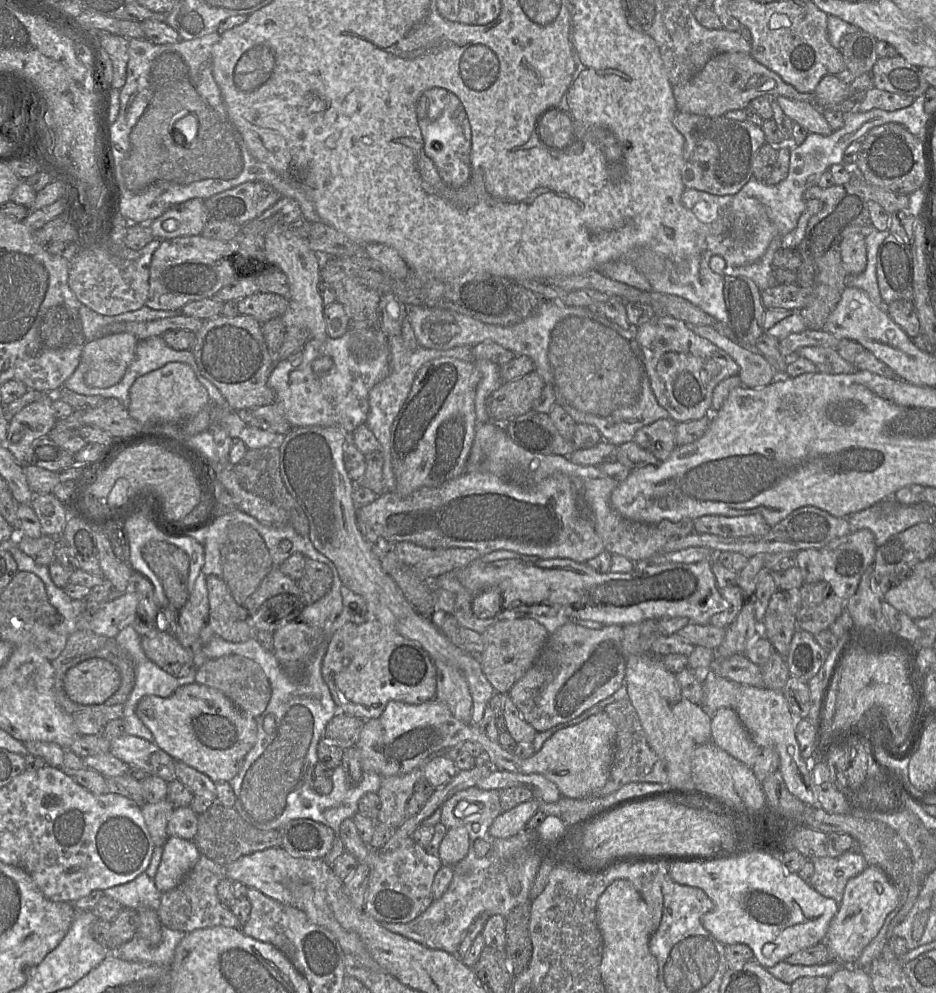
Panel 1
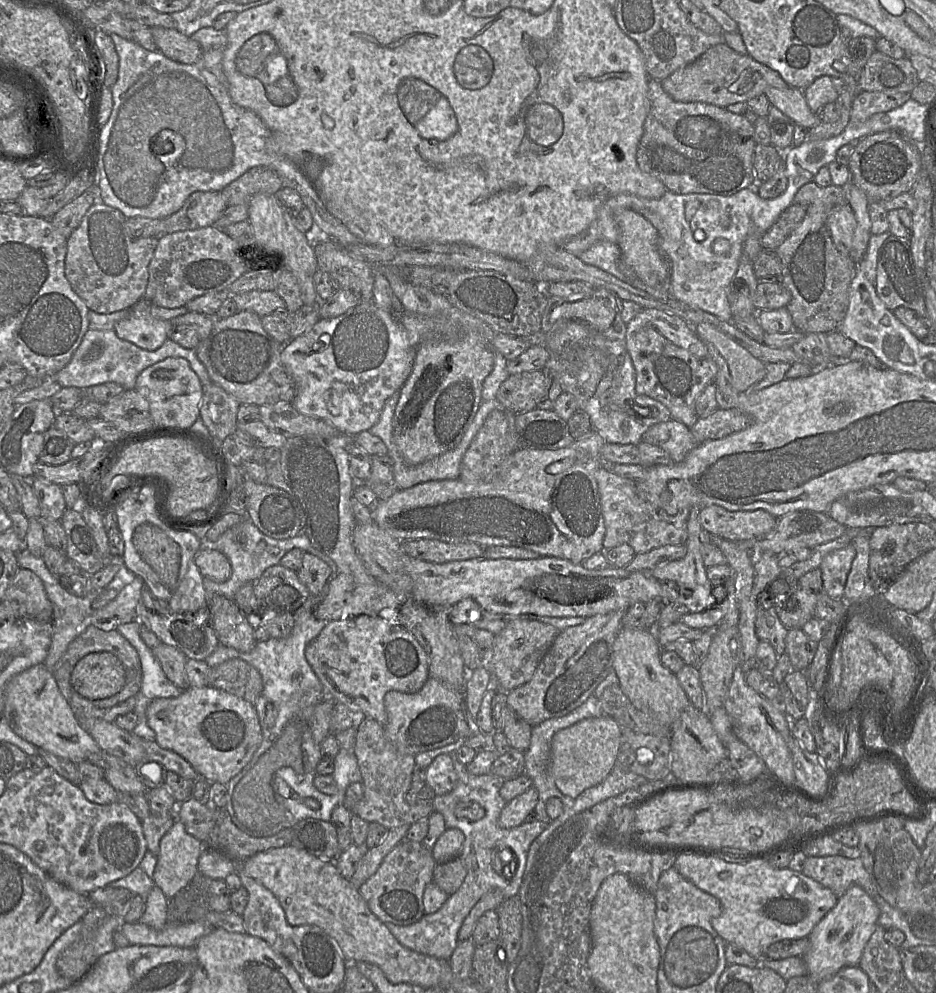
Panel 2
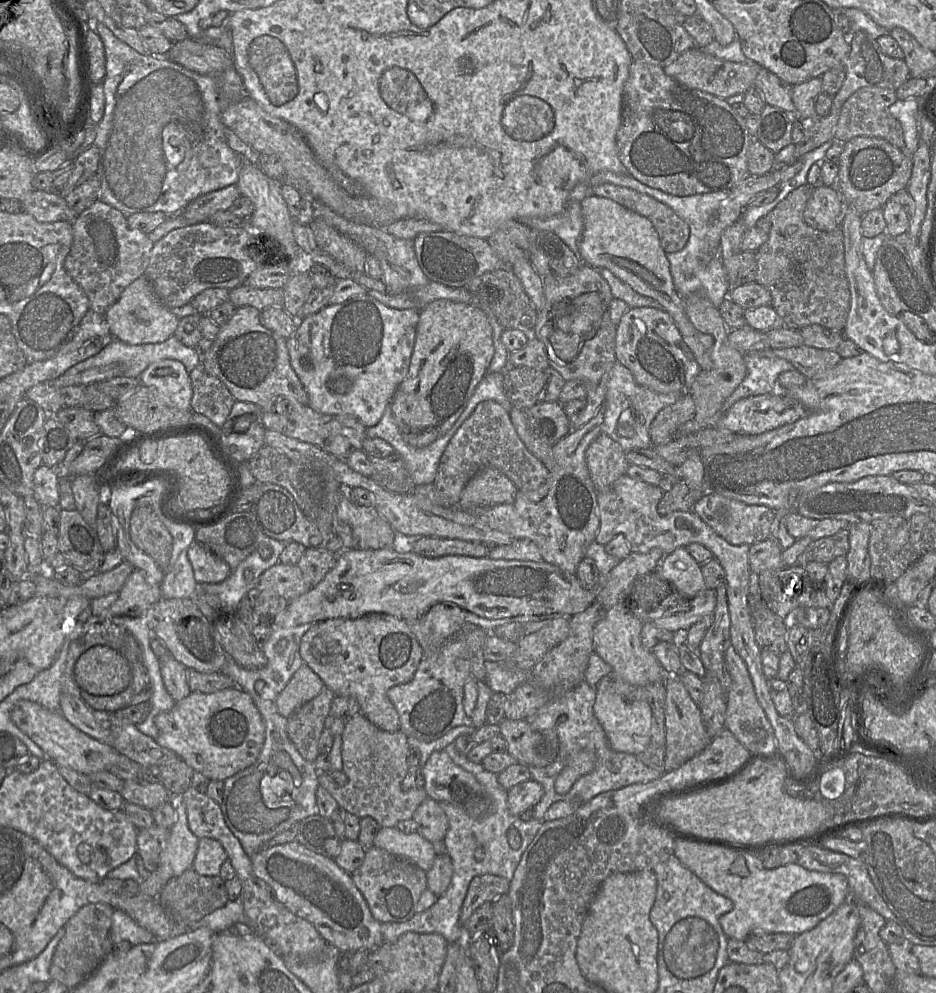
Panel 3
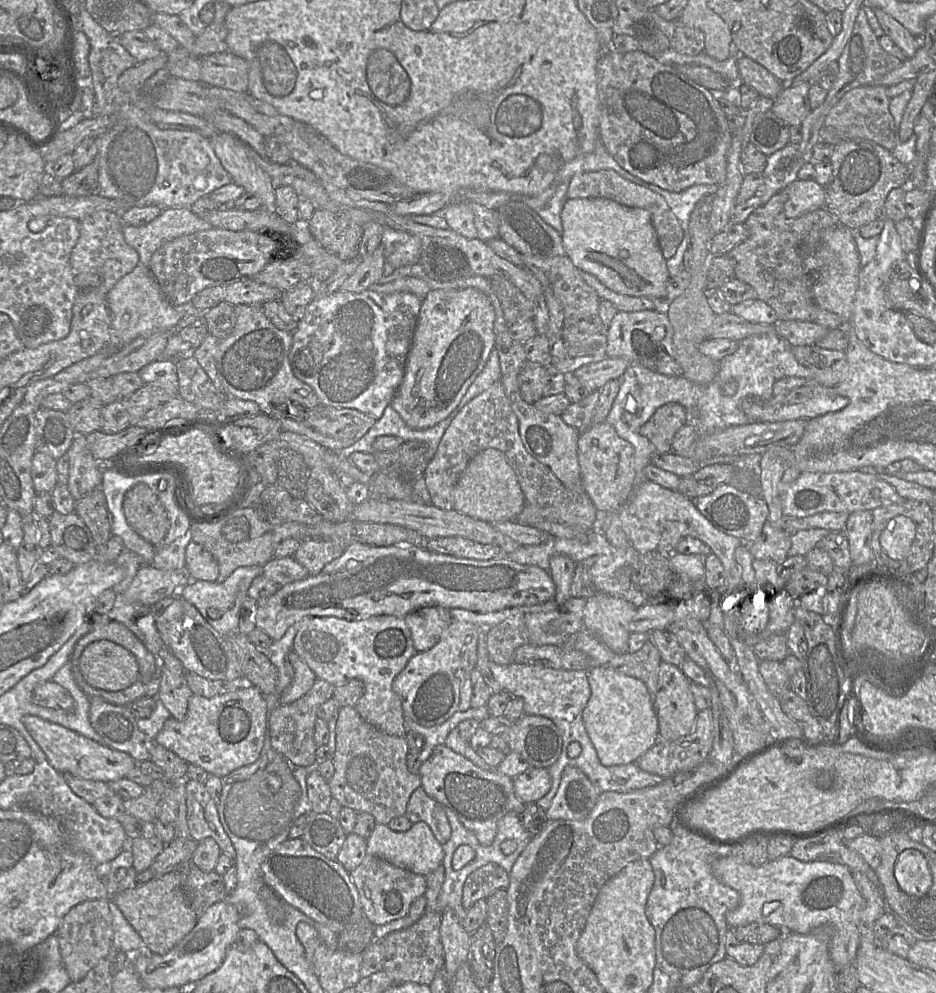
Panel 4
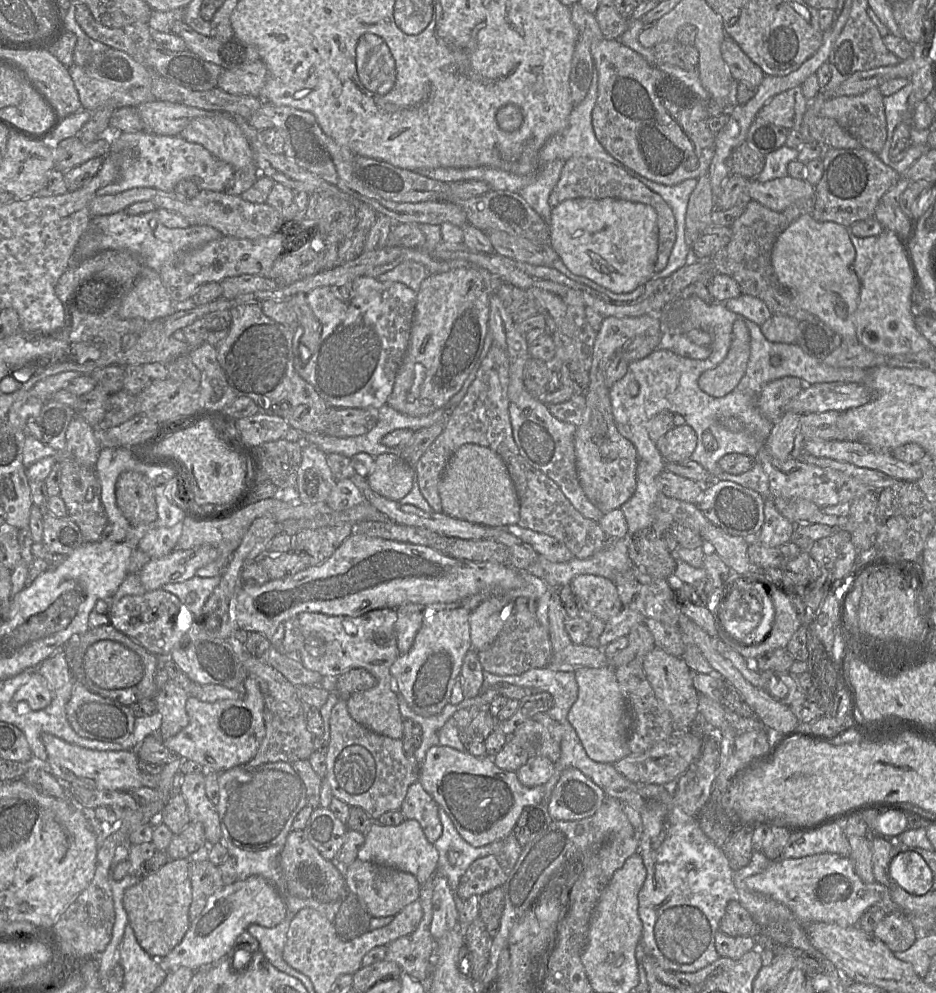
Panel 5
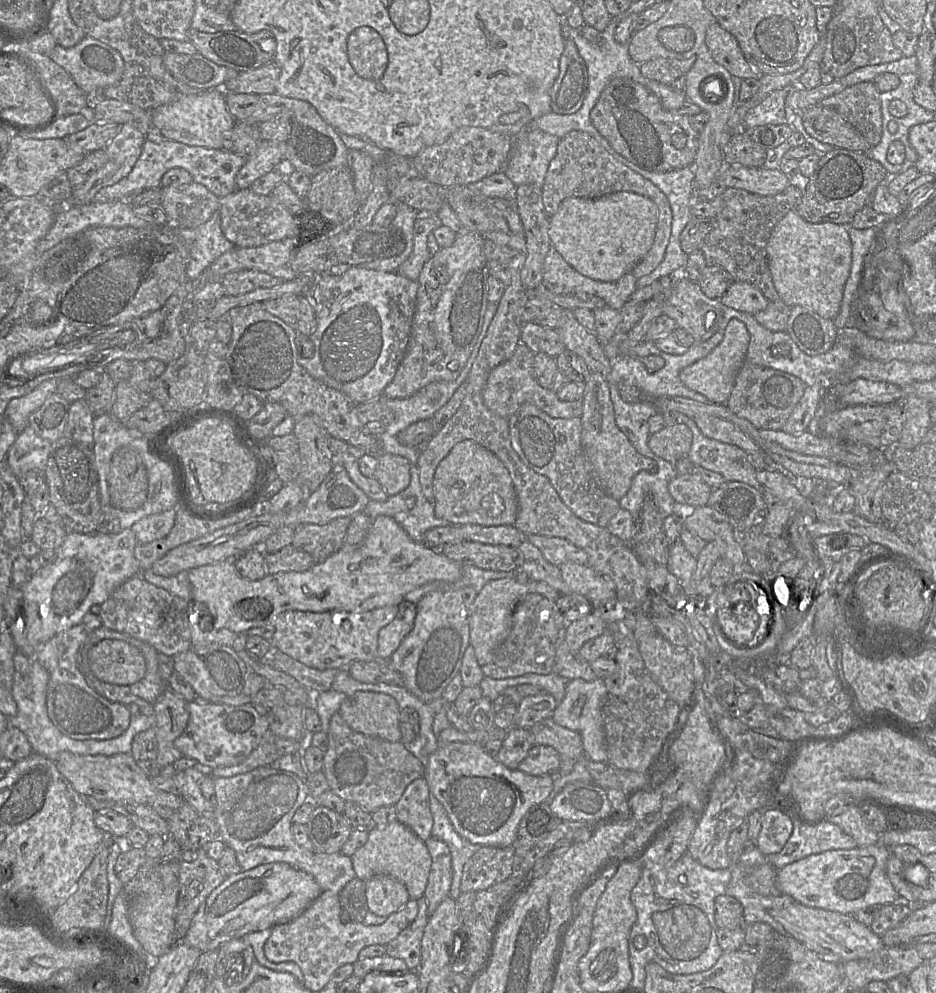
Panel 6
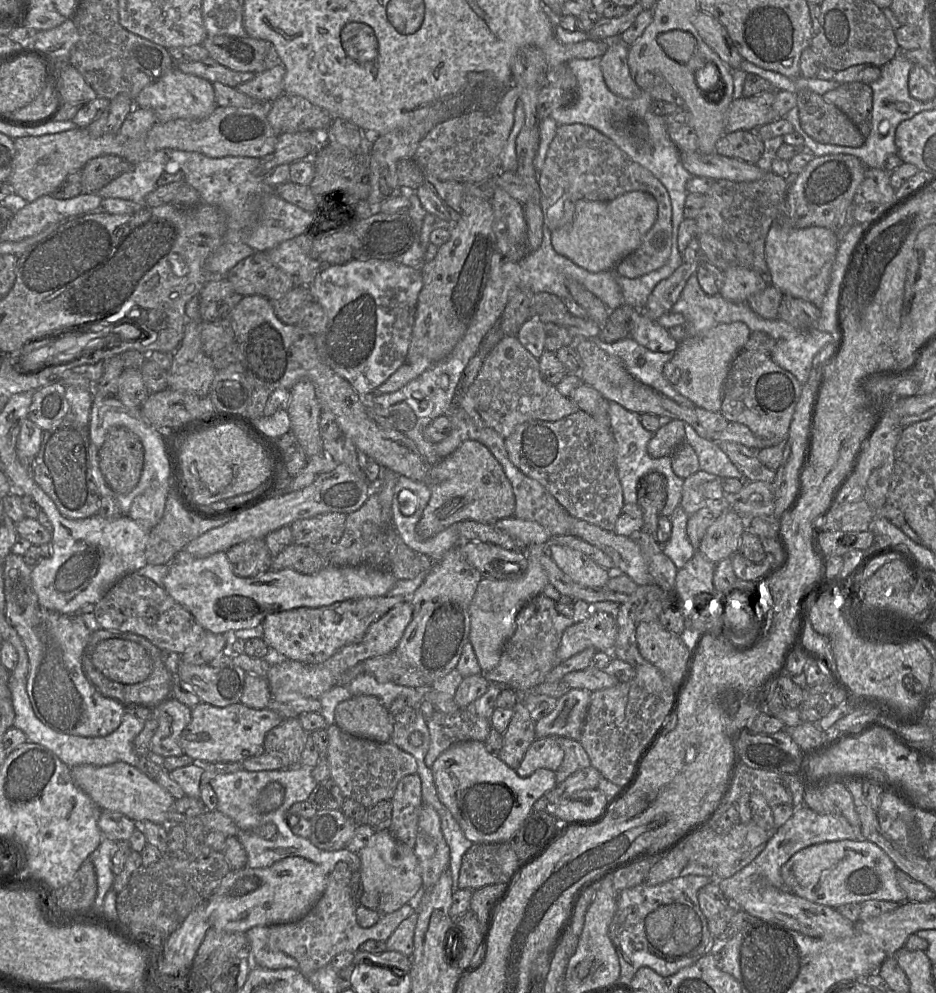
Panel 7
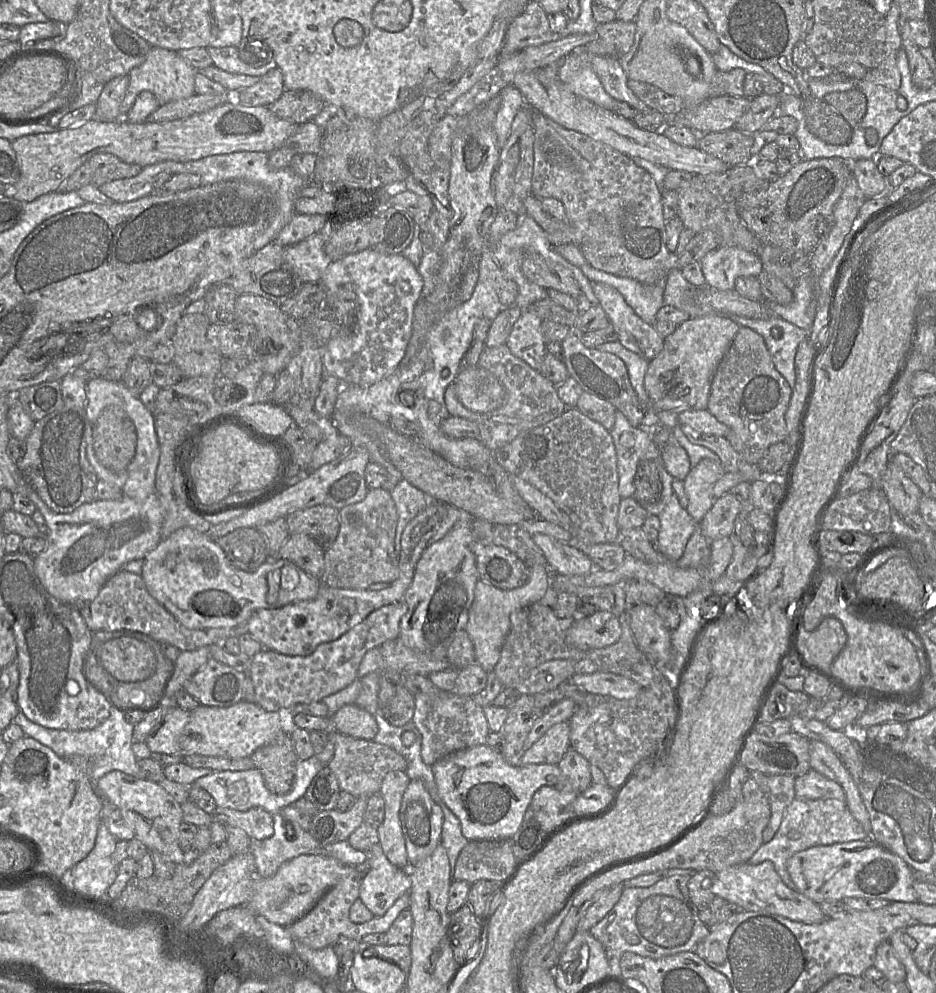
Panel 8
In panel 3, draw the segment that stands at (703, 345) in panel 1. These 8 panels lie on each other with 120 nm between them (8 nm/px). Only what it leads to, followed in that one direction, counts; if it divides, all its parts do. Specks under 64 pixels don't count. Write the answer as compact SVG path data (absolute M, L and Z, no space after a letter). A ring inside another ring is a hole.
M630 308L617 325L615 355L617 362L631 371L637 384L662 394L689 392L701 371L673 318L663 309Z

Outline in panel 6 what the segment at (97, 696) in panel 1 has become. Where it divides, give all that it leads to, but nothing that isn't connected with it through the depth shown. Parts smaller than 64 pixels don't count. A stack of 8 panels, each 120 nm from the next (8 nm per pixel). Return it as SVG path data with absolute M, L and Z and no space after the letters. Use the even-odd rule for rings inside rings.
M103 639L88 651L88 667L99 680L116 685L130 686L146 673L142 652L128 642Z

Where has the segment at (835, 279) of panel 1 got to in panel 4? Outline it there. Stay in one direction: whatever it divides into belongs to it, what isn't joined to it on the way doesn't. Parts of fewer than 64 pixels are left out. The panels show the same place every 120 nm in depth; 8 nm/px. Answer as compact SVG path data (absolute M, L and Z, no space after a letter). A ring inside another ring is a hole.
M786 191L772 196L744 222L748 238L732 249L729 255L735 262L735 278L754 288L758 299L771 306L779 320L798 320L823 325L829 329L842 327L842 319L819 307L812 294L813 280L804 267L804 257L813 255L821 232L842 225L826 208L819 208L798 218L788 218L784 211Z

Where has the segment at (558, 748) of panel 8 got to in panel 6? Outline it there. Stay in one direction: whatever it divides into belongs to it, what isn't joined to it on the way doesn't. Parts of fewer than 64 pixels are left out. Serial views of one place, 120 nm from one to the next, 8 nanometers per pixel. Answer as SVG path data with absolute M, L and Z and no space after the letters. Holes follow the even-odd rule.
M533 745L518 770L532 776L556 775L560 767L560 755L556 749L546 745Z

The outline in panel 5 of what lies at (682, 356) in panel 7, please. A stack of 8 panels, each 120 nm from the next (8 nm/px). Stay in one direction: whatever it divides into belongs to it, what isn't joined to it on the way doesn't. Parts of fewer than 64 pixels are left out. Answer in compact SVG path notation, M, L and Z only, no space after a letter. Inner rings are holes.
M736 320L732 327L733 338L725 359L715 368L705 371L698 380L706 394L721 398L732 392L745 374L750 355L750 336L743 321Z

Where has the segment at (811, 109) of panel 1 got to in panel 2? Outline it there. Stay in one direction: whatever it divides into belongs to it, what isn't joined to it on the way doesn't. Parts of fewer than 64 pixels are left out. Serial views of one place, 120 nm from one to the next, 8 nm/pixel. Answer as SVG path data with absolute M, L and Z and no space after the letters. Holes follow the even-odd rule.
M793 87L769 88L765 91L765 95L773 106L792 119L795 124L810 129L820 123L817 114L809 108L803 90Z

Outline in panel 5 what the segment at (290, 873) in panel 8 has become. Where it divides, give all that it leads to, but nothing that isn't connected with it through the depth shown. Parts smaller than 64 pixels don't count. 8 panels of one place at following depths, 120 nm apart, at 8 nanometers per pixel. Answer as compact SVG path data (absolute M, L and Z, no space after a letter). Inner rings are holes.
M251 876L245 880L224 885L210 895L202 912L190 923L182 941L159 960L161 968L175 971L180 967L192 970L208 968L225 956L236 939L252 924L266 928L275 927L286 916L286 904L276 889L263 877Z

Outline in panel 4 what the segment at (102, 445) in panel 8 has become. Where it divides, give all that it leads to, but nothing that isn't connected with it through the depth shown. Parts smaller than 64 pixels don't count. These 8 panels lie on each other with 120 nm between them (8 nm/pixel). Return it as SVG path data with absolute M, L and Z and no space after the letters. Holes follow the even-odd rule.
M136 483L123 498L123 510L128 525L148 543L158 548L169 529L165 506L156 493L144 483Z

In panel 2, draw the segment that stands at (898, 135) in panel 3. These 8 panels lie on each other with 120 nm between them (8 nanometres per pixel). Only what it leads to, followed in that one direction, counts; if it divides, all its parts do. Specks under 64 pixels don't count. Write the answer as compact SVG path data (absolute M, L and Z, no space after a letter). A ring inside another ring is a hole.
M861 91L853 100L849 123L864 122L873 114L903 105L910 98L910 93Z

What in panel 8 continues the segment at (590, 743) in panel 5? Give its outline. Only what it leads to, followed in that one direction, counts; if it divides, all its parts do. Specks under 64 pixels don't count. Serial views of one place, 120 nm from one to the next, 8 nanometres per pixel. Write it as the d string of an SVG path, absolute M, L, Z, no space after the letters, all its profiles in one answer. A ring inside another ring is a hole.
M565 697L547 711L544 711L543 715L532 726L524 742L524 750L528 750L553 725L560 722L569 722L576 709L575 702Z

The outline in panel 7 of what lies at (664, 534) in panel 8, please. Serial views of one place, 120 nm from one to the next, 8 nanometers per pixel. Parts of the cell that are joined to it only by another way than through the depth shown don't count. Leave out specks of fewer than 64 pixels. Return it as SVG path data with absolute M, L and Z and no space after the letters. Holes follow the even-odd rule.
M679 505L670 516L672 530L669 540L662 545L662 552L670 558L677 569L682 568L695 554L686 532L688 515Z

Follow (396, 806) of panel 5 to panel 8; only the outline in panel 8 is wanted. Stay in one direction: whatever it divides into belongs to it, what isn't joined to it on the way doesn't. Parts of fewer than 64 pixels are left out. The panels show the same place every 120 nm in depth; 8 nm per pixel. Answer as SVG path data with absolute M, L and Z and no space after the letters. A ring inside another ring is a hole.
M336 730L327 733L334 744L334 754L328 767L336 776L340 790L352 794L355 798L369 797L380 793L380 788L387 773L400 770L406 771L406 759L389 746L373 740L354 738Z

